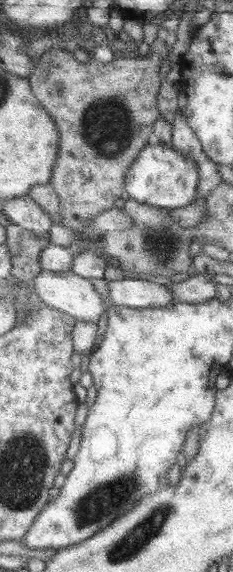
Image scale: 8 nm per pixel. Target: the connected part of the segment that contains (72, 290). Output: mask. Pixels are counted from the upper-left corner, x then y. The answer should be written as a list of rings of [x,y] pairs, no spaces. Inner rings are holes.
[[[43,270],[37,274],[34,287],[40,301],[46,302],[51,308],[69,313],[79,321],[100,321],[106,313],[106,301],[94,289],[92,279],[86,279],[72,270],[58,273]]]

